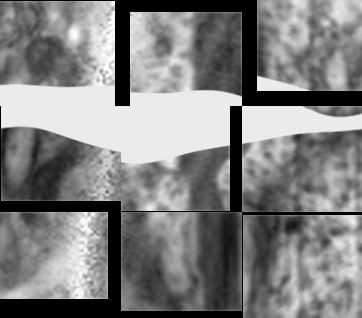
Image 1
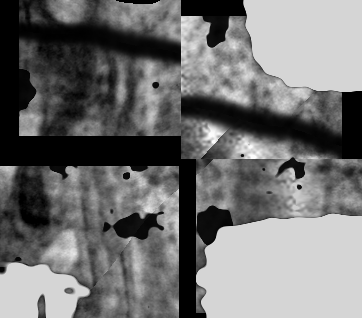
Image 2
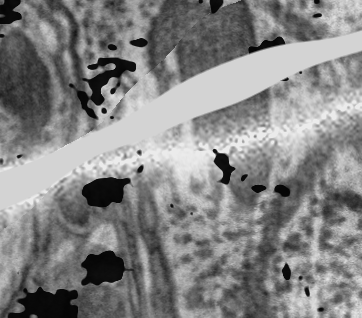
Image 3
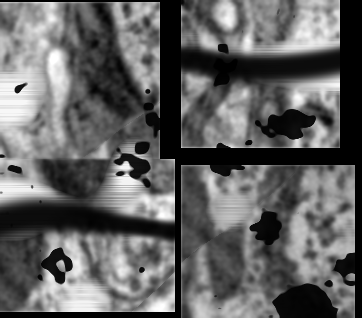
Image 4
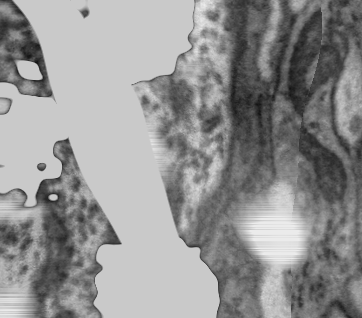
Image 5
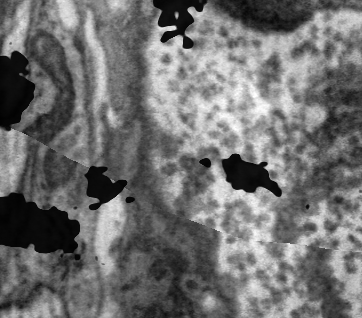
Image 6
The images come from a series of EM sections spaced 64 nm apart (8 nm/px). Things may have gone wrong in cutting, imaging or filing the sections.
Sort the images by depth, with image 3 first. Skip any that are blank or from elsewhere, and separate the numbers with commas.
3, 2, 1, 4, 5, 6

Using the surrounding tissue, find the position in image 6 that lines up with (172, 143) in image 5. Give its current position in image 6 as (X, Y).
(208, 173)

